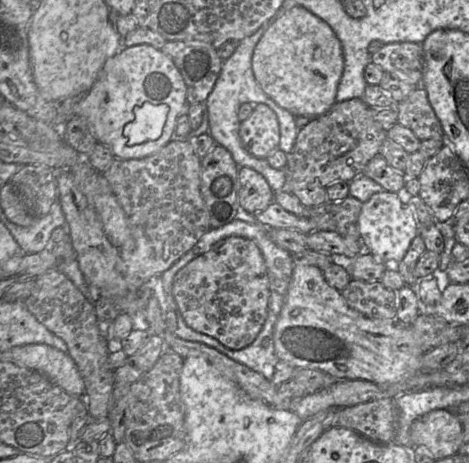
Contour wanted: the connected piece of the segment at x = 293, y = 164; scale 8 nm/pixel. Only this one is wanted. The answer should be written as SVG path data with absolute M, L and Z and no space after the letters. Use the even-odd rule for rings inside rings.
M353 98L343 102L336 102L326 113L312 118L310 122L299 129L292 152L288 155L285 167L286 182L282 190L293 194L294 191L307 187L327 187L335 181L351 182L363 175L368 162L380 154L380 149L388 137L388 132L374 119L371 108L362 98Z

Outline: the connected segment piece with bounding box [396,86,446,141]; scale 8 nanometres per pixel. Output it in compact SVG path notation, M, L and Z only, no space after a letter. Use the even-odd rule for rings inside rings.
M418 86L406 99L396 103L396 108L398 123L411 129L421 141L446 141L442 125L423 86Z

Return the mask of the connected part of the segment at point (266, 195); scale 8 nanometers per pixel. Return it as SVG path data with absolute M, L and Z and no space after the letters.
M239 167L239 202L250 214L265 210L274 201L274 191L256 170Z

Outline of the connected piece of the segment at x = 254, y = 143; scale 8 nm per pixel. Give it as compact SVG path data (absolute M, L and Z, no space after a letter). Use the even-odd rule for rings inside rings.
M253 104L251 115L240 123L243 147L253 156L266 159L279 149L280 126L276 113L266 104Z

